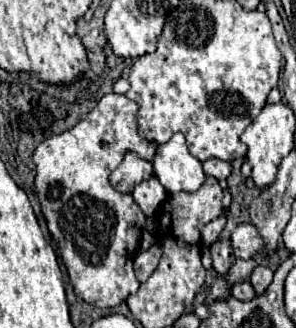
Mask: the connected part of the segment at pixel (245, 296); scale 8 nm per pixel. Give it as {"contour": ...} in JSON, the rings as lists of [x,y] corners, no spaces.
{"contour":[[[248,281],[236,285],[234,291],[232,291],[232,295],[234,295],[236,299],[240,299],[240,301],[252,301],[252,299],[256,297],[256,293],[254,293],[254,289],[252,289],[252,285],[248,283]]]}

